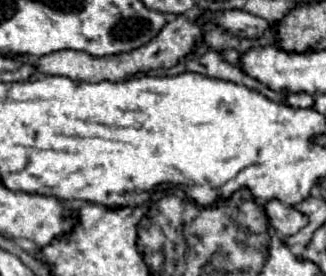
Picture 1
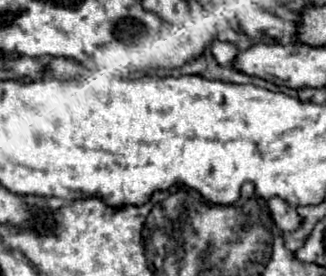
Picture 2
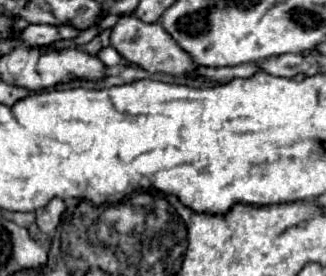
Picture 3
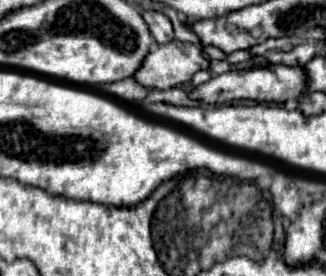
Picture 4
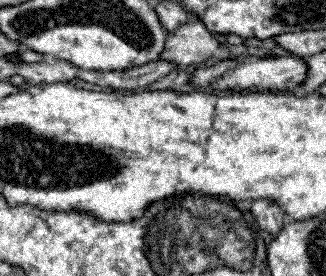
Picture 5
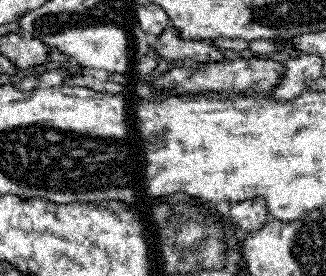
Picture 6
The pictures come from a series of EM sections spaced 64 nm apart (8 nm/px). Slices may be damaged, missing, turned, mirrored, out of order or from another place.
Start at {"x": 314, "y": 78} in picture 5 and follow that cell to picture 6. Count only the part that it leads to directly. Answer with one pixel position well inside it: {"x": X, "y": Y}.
{"x": 302, "y": 70}

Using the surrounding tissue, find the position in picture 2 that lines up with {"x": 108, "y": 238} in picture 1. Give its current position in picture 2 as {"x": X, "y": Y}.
{"x": 113, "y": 236}

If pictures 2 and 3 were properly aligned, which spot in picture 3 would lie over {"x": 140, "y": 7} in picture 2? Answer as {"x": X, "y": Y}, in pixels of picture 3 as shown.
{"x": 181, "y": 5}

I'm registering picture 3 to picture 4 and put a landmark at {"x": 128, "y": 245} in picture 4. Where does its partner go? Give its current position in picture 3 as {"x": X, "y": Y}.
{"x": 207, "y": 255}

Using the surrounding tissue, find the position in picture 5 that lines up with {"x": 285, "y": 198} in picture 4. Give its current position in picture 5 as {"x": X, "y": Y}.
{"x": 272, "y": 218}

